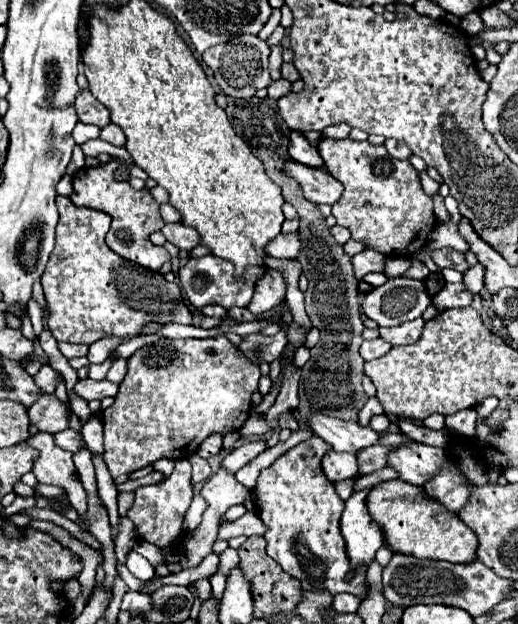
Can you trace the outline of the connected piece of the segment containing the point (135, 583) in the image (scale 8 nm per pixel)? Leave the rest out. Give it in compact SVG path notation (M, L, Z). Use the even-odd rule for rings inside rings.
M117 562L116 566L120 577L132 591L140 591L144 586L150 584L154 579L159 578L158 575L155 575L155 577L153 577L153 579L150 579L149 581L141 581L132 576L125 564Z

